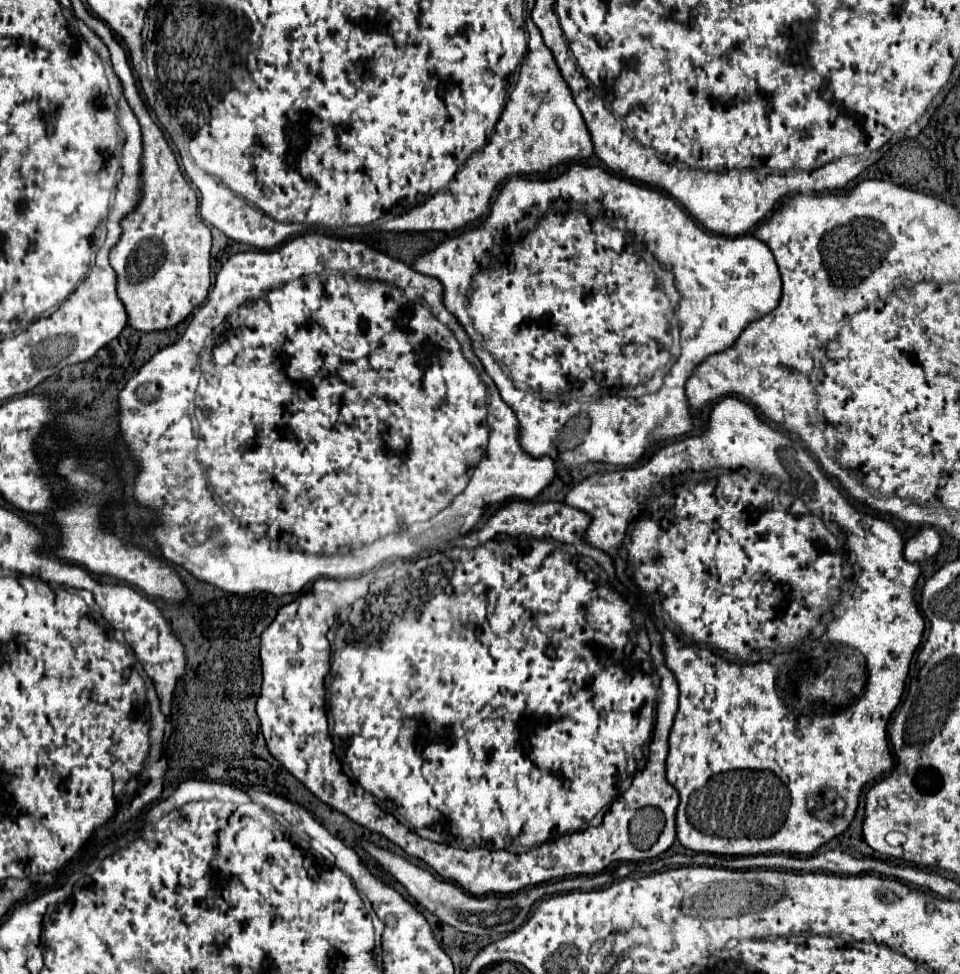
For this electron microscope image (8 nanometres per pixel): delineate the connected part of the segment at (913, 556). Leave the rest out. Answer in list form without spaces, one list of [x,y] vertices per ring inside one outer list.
[[[923,526],[913,538],[905,544],[905,558],[911,562],[923,562],[933,556],[941,546],[939,530],[933,526]]]

